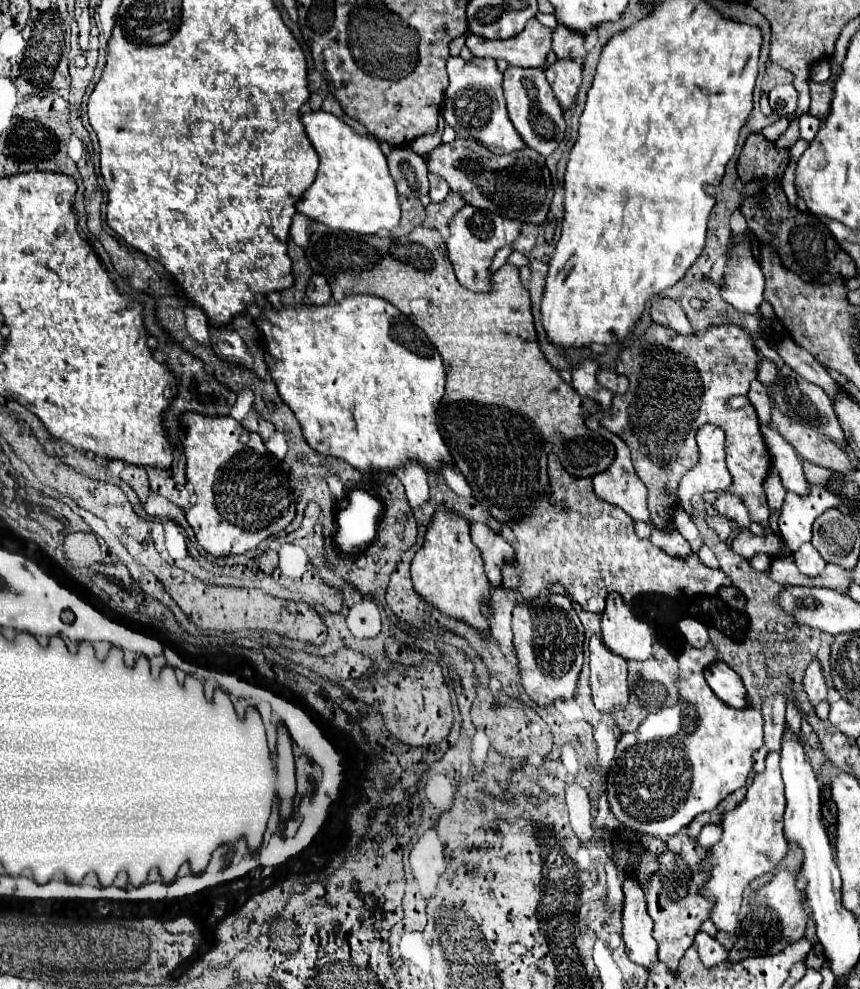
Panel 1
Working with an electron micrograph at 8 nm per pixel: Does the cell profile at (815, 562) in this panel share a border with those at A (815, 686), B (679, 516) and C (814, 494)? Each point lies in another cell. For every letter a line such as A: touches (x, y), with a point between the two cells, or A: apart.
A: apart
B: apart
C: touches (801, 545)

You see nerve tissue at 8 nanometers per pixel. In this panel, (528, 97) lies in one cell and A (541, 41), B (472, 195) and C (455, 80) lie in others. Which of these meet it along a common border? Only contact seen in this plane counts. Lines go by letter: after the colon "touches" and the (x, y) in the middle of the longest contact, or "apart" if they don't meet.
A: touches (526, 67)
B: touches (535, 150)
C: touches (508, 113)

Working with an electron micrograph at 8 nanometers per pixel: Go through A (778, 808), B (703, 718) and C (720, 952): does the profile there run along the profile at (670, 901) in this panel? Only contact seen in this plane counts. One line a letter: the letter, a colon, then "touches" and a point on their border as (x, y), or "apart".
A: touches (707, 898)
B: touches (675, 834)
C: touches (695, 936)

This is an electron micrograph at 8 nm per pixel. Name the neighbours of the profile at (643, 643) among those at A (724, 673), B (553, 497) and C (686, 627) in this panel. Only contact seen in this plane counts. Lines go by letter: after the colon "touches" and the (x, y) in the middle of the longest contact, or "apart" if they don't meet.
A: apart
B: touches (609, 595)
C: apart

